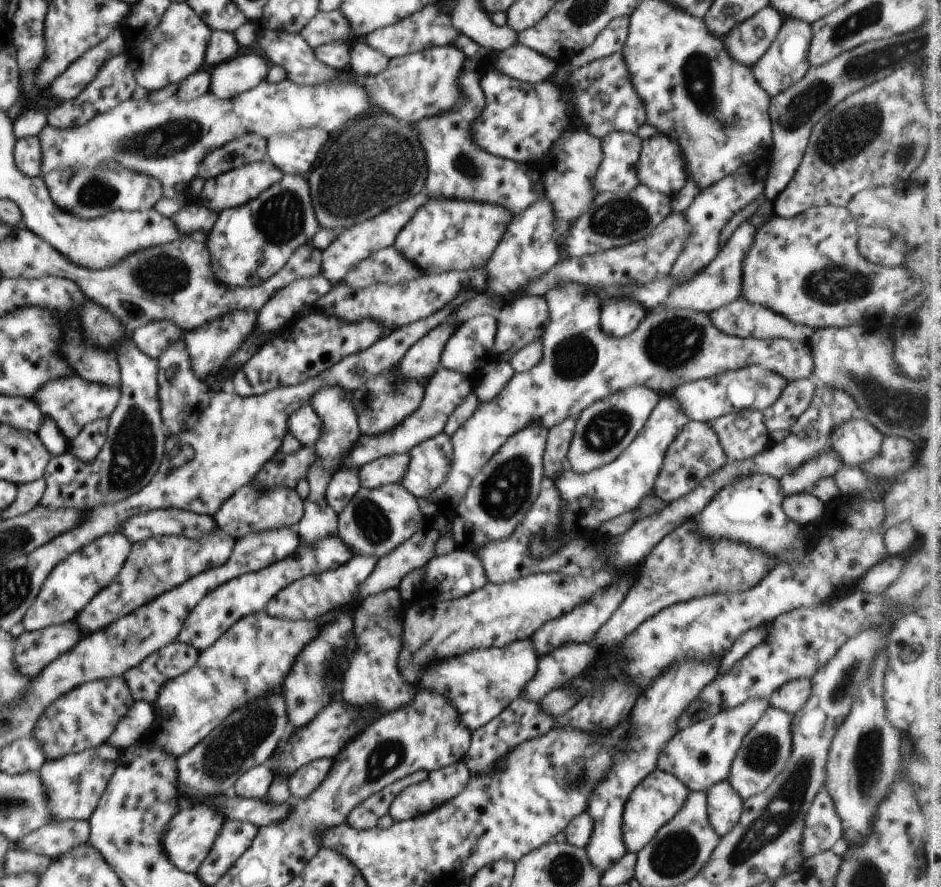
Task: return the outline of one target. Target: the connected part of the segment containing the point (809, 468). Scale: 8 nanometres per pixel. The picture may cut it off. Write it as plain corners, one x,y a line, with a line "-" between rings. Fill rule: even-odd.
832,446
826,447
795,471
779,478
781,491
785,497
808,492
819,480
834,478
843,466
842,457
836,450

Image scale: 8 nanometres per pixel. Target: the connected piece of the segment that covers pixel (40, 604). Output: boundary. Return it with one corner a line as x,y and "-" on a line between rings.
105,534
57,564
46,577
36,600
30,605
21,620
25,630
32,632
74,621
75,616
88,602
116,578
131,553
131,548
132,543
124,534

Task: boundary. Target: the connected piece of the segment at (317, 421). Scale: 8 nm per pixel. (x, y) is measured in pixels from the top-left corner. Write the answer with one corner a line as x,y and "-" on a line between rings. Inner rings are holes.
304,405
289,416
287,427
302,445
314,446
321,435
323,422
310,405

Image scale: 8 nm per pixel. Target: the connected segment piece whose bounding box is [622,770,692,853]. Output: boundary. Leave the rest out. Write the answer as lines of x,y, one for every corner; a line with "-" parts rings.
654,770
630,793
623,810
622,832
628,853
637,853
682,808
692,791
673,774

